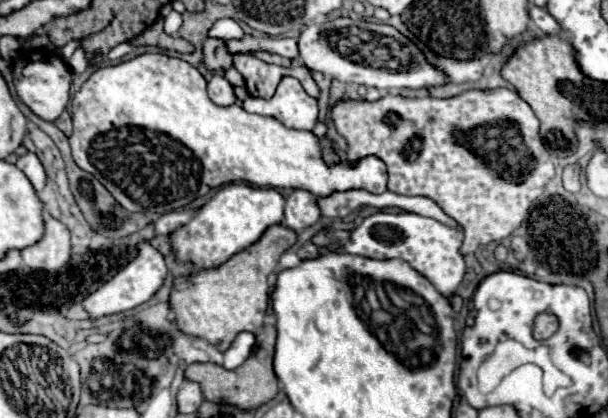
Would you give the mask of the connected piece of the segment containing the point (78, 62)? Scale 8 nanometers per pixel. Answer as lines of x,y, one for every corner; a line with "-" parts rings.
79,46
75,52
73,52
73,56
67,60
69,62
69,68
71,68
71,72
75,72
75,74
81,74
81,72
85,72
85,68
89,66
89,62
87,62
87,56
85,56
85,50

